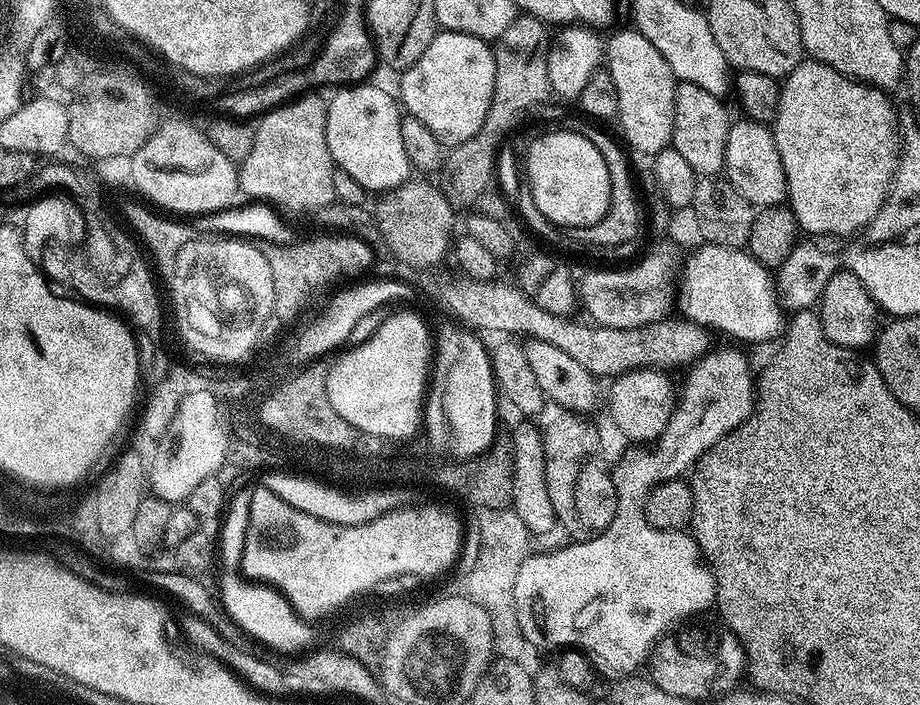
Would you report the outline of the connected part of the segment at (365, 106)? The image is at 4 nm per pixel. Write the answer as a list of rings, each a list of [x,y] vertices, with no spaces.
[[[372,82],[344,86],[333,92],[336,93],[332,100],[330,96],[327,101],[326,114],[326,142],[330,146],[332,163],[339,171],[350,174],[350,178],[354,178],[354,182],[358,182],[369,193],[383,194],[403,184],[409,179],[413,166],[408,160],[406,146],[402,146],[402,108],[397,97],[393,93],[392,97],[384,88],[375,88]]]

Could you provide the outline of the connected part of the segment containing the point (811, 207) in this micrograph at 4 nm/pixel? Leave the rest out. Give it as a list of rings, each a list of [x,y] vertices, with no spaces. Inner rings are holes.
[[[804,58],[788,76],[782,80],[780,84],[780,101],[778,102],[778,114],[776,115],[774,121],[774,131],[776,134],[776,145],[778,146],[778,154],[782,154],[782,166],[786,170],[786,182],[788,183],[788,198],[787,203],[790,205],[792,213],[796,215],[797,225],[801,229],[804,228],[809,232],[809,237],[818,238],[814,236],[852,236],[857,232],[857,234],[863,233],[868,225],[871,223],[872,219],[880,213],[880,208],[884,204],[884,200],[888,197],[889,190],[892,189],[892,179],[896,176],[896,165],[900,163],[900,157],[902,155],[902,137],[900,135],[900,126],[898,123],[898,108],[895,108],[894,105],[888,101],[889,93],[883,88],[872,88],[869,84],[861,84],[858,80],[851,80],[848,76],[843,76],[838,70],[834,70],[830,66],[826,66],[822,62],[813,60],[811,58]]]

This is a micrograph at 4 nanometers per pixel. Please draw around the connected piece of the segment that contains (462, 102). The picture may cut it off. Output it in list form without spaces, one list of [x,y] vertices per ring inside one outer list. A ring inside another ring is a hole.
[[[440,30],[430,46],[426,46],[426,54],[422,54],[422,58],[418,58],[418,62],[414,62],[409,68],[403,69],[401,76],[404,77],[400,80],[398,96],[407,115],[426,122],[426,126],[430,126],[432,133],[445,145],[461,144],[466,142],[466,138],[478,134],[486,118],[486,110],[490,110],[496,81],[496,53],[487,40],[479,40],[476,36],[461,32]]]

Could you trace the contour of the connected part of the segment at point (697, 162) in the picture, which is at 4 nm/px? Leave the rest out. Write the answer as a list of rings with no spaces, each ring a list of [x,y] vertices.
[[[677,83],[676,93],[674,94],[674,130],[672,131],[672,143],[671,147],[678,150],[678,154],[682,154],[682,158],[686,158],[686,162],[690,162],[690,166],[696,171],[697,177],[701,176],[715,176],[717,174],[723,173],[724,171],[724,155],[726,154],[726,134],[728,133],[728,125],[730,123],[730,115],[724,109],[725,101],[719,96],[710,94],[709,91],[704,90],[702,86],[696,86],[687,83]]]

